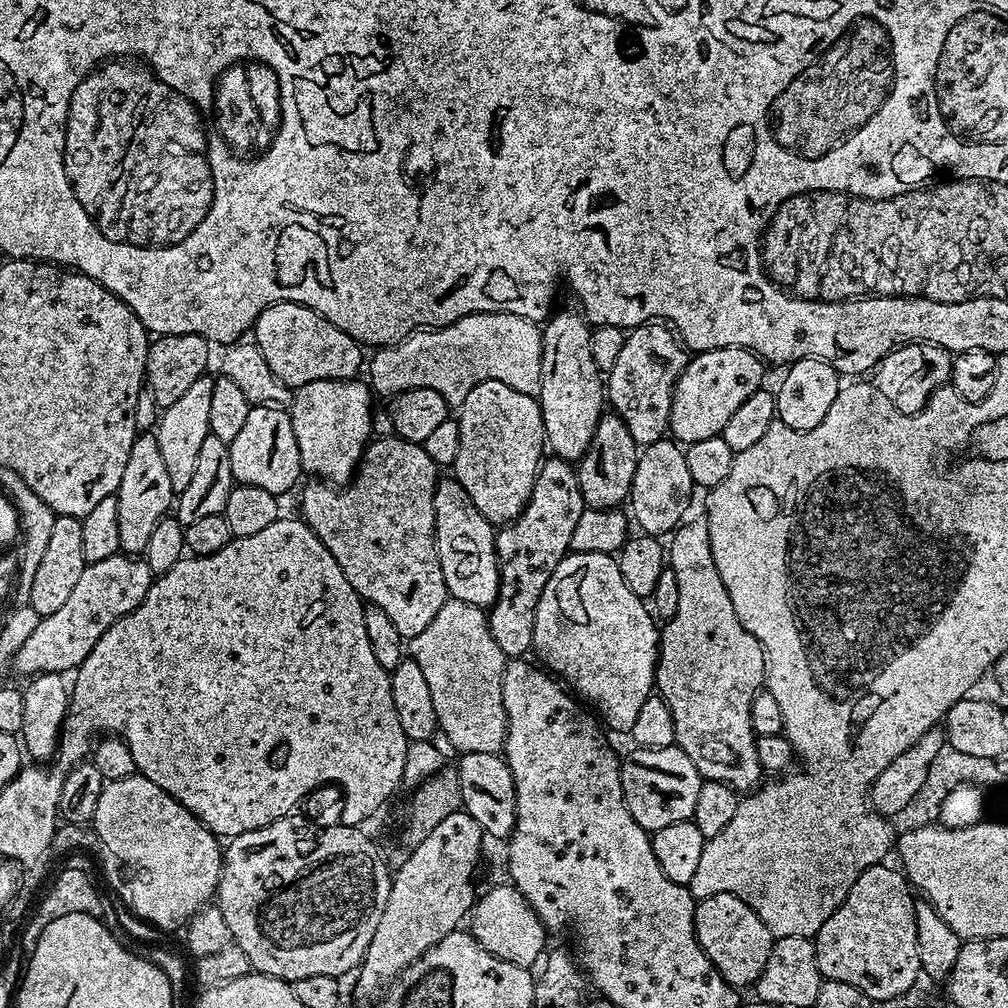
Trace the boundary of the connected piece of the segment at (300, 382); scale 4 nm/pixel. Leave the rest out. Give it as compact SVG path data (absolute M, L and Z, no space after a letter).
M283 300L264 308L256 319L255 332L254 343L262 350L266 366L274 370L278 382L293 390L319 380L353 379L366 360L365 349L350 334L338 330L334 322L322 318L313 308L294 302Z

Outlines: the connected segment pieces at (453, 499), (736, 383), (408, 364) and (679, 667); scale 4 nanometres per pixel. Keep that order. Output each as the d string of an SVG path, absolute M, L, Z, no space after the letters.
M454 478L437 479L434 490L434 518L436 519L436 553L442 566L442 578L448 587L449 597L473 604L482 609L489 609L496 601L500 585L500 564L496 561L496 532L494 525L482 514L478 514L478 506L466 494L466 486Z
M715 348L695 353L672 391L668 432L684 446L721 435L734 410L765 383L764 368L765 361L748 348Z
M475 312L469 316L463 316L458 322L448 324L444 328L417 330L396 344L377 347L373 351L376 353L373 356L371 353L367 361L368 377L366 380L377 397L395 398L406 390L429 388L438 390L438 394L442 394L442 398L449 406L463 404L466 394L470 394L474 386L487 380L506 382L506 386L514 386L514 390L522 390L522 394L539 397L543 345L542 328L537 321L505 312Z
M685 519L680 527L671 533L666 544L666 564L667 567L672 568L677 579L679 601L678 610L663 625L660 634L660 659L656 661L655 691L670 706L670 714L674 718L675 747L682 749L686 758L690 758L690 762L694 762L694 766L700 772L701 777L704 780L717 780L723 784L728 784L731 788L736 789L737 793L747 793L749 790L755 789L762 780L762 769L756 749L757 735L756 731L750 726L750 702L754 702L754 694L765 687L764 651L758 642L758 638L754 638L754 634L750 634L750 630L746 630L742 626L742 622L738 622L738 614L734 614L734 602L730 602L730 594L722 582L722 574L718 574L718 566L714 566L714 550L710 546L710 530L708 529L707 519Z

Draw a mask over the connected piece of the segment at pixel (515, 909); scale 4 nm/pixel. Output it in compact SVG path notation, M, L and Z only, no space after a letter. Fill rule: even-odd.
M511 882L496 884L489 892L481 891L472 905L470 913L470 931L472 937L490 954L502 958L519 968L531 969L536 959L545 955L544 923L538 914L528 905L526 898ZM541 955L541 956L540 956ZM540 956L540 957L539 957Z

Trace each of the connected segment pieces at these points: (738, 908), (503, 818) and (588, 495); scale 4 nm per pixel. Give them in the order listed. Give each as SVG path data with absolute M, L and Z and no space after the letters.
M719 892L699 901L694 914L694 930L702 950L714 962L714 966L726 978L726 982L737 990L755 985L756 979L766 970L766 958L770 958L773 934L758 918L756 911L742 898L729 892Z
M466 752L459 759L454 767L458 774L458 786L462 786L463 811L468 812L489 837L497 836L501 842L507 841L516 825L516 791L510 766L503 755L494 752Z
M615 414L601 415L594 438L590 438L590 446L576 468L585 505L589 508L620 508L623 500L625 503L632 494L637 455L638 446L634 438L630 438L626 422L622 422L622 418Z

